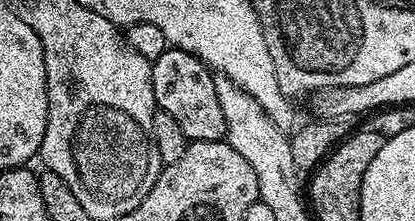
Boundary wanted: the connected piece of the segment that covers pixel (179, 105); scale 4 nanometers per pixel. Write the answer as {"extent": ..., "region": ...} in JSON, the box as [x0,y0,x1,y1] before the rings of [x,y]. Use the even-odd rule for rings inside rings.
{"extent":[153,47,226,142],"region":[[[168,47],[160,56],[153,58],[154,104],[161,112],[172,115],[176,123],[180,123],[180,131],[184,131],[187,142],[223,140],[226,120],[224,111],[220,111],[214,79],[215,74],[206,62],[183,49]]]}

